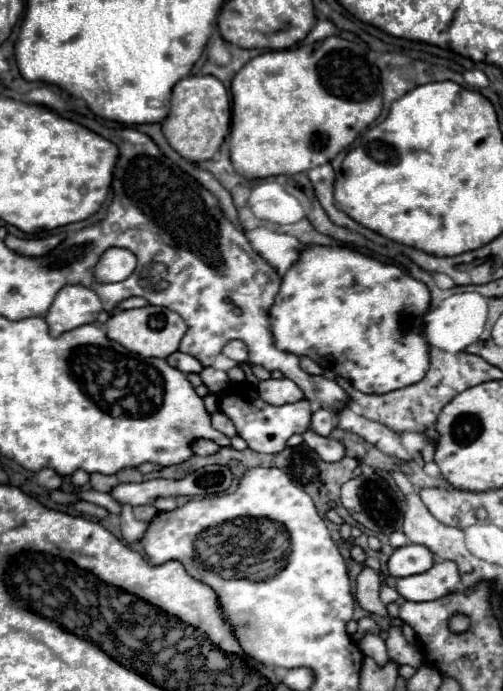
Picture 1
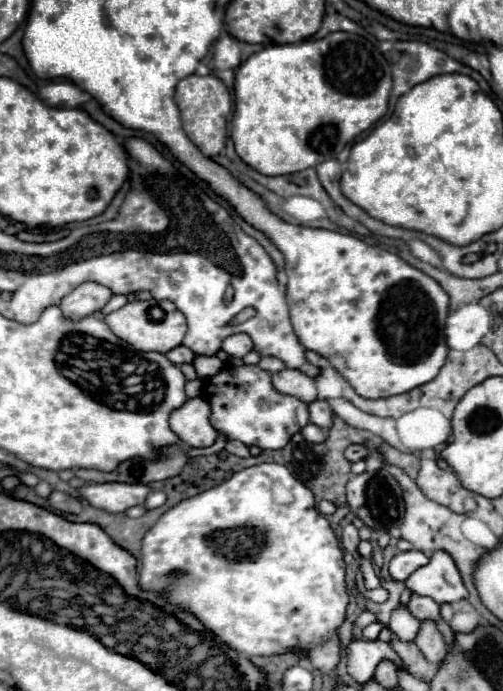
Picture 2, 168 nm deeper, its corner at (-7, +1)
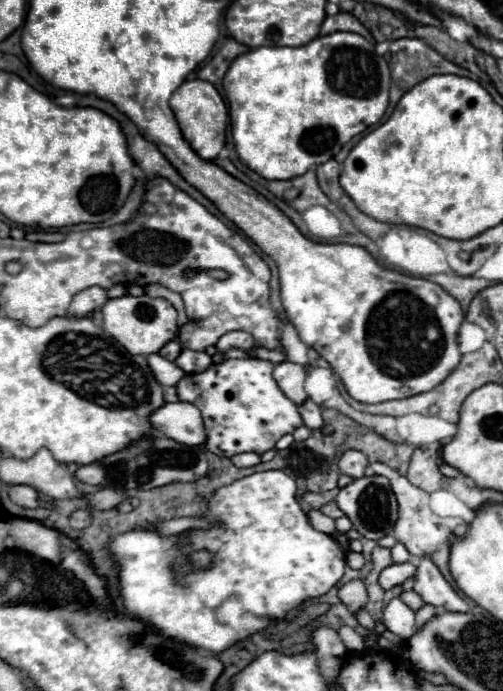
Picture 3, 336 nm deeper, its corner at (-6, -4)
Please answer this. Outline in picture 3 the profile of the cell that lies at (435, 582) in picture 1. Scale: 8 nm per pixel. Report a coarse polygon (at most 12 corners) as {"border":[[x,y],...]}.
{"border":[[430,558],[414,574],[414,590],[426,604],[470,612]]}

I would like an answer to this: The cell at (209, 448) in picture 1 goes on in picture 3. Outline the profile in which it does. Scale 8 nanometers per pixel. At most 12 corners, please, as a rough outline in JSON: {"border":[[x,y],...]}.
{"border":[[166,402],[148,420],[186,446],[206,440],[200,410]]}

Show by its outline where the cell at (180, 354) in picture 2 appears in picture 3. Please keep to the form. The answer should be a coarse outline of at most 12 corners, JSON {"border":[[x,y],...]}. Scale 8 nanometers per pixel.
{"border":[[176,340],[160,348],[160,356],[166,360],[176,360],[180,354],[180,344]]}

